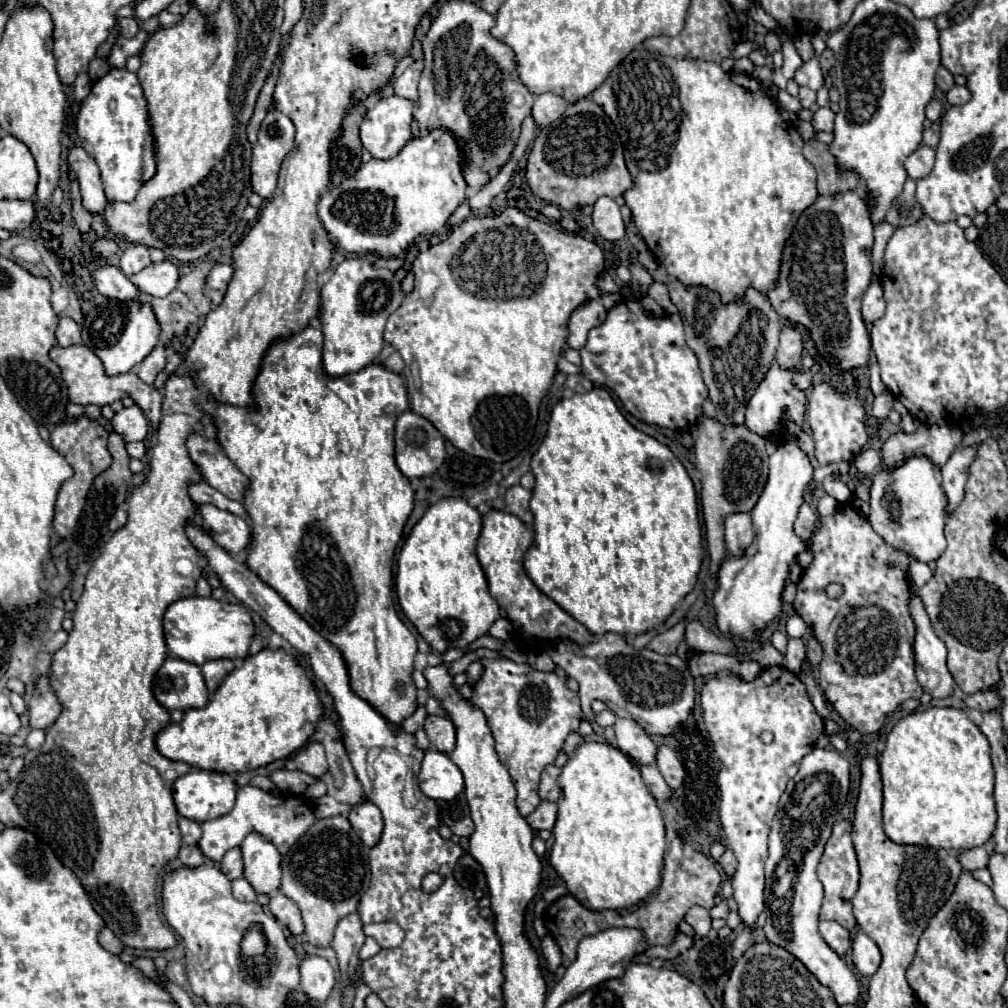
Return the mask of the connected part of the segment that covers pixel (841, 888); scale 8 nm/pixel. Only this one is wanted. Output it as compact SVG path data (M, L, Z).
M840 820L834 824L832 836L826 842L826 850L824 850L820 866L818 866L818 878L824 886L824 902L822 902L820 918L822 920L836 920L848 930L856 928L856 918L852 914L852 898L858 890L858 878L860 878L858 860L856 860L854 846L850 840L850 830L852 830L852 824L848 820Z

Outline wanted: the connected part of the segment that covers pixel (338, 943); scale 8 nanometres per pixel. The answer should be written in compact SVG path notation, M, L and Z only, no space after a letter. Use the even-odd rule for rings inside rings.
M350 914L346 918L342 918L336 926L334 932L334 940L332 940L332 948L336 950L338 956L338 964L340 964L340 974L342 974L342 982L346 984L358 970L358 952L364 944L364 932L362 932L362 922L358 918L358 914Z

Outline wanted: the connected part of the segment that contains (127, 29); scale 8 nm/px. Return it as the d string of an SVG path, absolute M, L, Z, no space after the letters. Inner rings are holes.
M118 18L120 24L120 34L124 38L134 38L138 32L138 20L136 18Z

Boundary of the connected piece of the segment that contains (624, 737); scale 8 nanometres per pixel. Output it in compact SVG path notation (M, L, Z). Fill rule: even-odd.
M618 718L614 722L614 732L616 732L618 748L626 756L630 756L636 764L654 764L656 744L640 728L640 724L636 724L634 720L628 720L628 718Z

